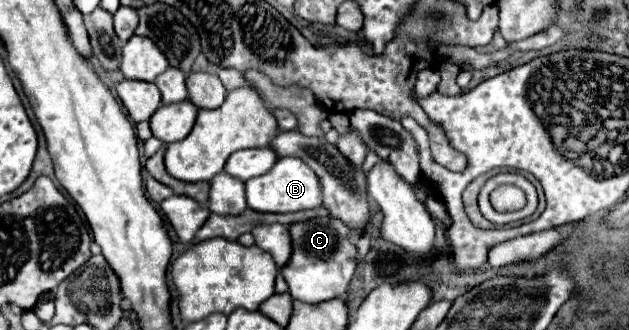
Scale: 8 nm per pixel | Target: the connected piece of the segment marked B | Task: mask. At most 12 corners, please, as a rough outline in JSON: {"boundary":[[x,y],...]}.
{"boundary":[[280,158],[246,182],[258,212],[322,206],[320,180],[308,164]]}

